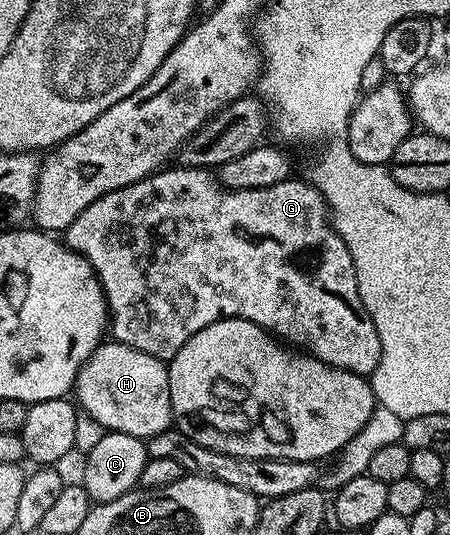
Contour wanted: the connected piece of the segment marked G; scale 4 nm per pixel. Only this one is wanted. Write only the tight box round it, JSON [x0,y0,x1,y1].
[64,165,382,376]

